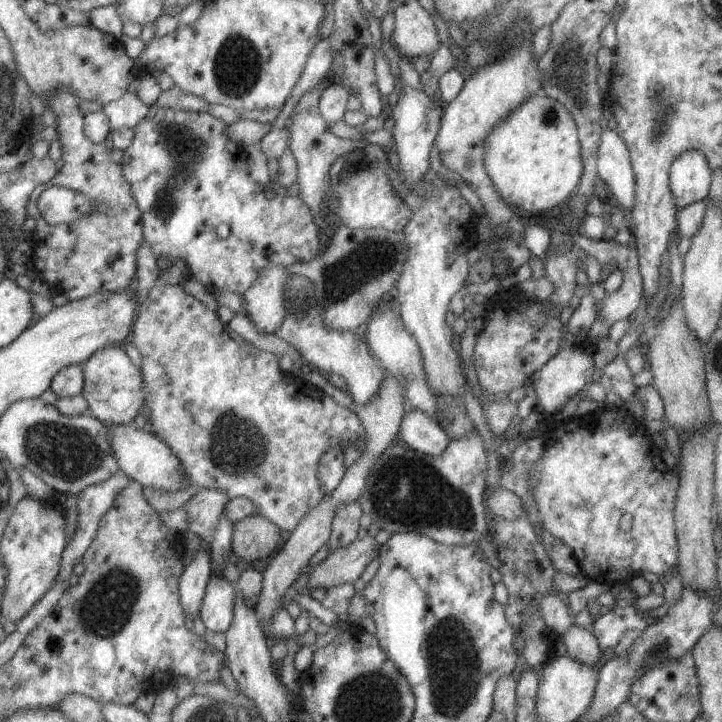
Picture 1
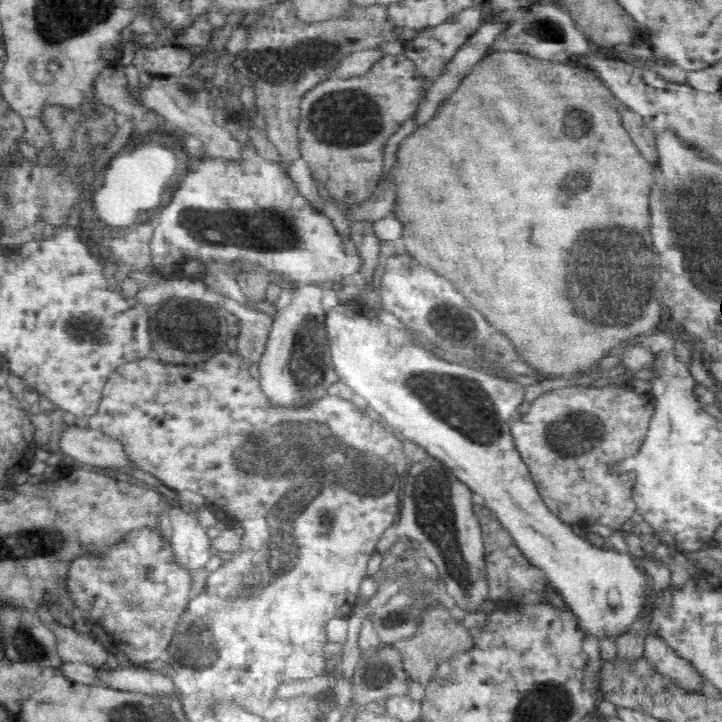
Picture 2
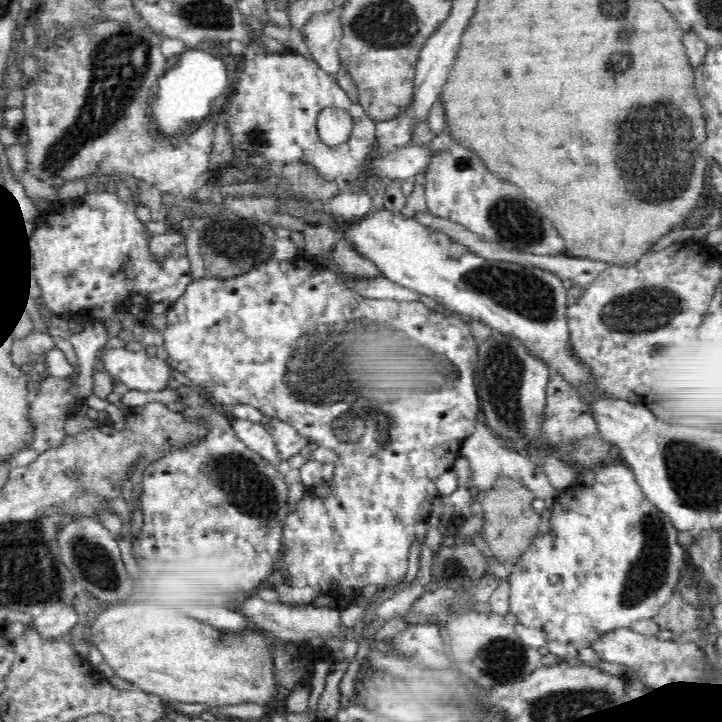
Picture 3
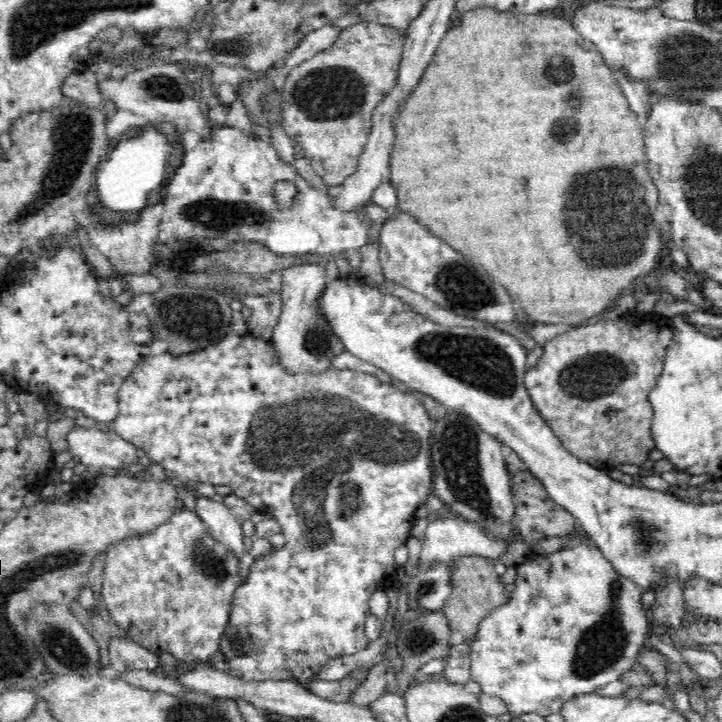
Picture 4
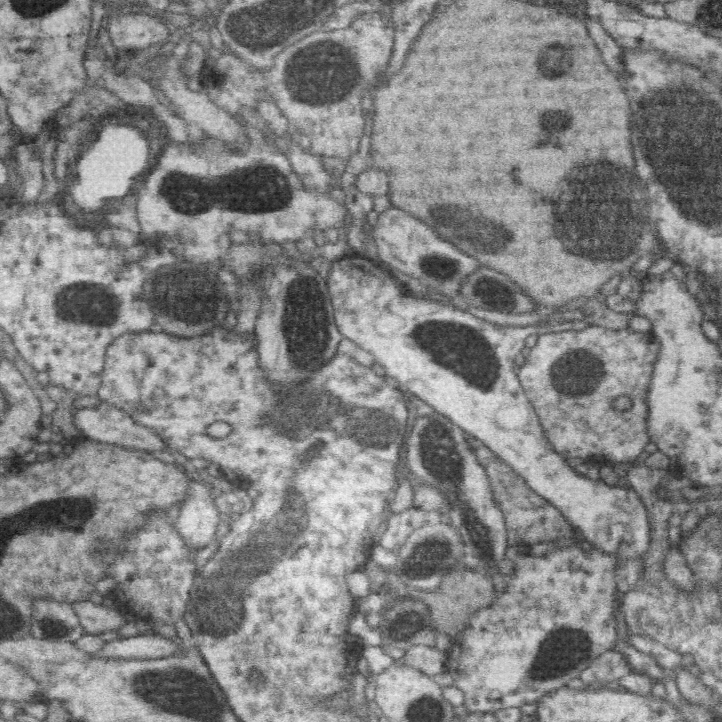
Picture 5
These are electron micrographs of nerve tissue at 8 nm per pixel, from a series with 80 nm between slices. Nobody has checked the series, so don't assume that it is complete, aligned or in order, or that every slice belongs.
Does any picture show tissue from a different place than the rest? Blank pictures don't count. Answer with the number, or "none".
1

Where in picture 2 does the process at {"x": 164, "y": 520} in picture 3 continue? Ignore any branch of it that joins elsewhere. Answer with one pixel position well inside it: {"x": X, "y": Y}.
{"x": 131, "y": 601}

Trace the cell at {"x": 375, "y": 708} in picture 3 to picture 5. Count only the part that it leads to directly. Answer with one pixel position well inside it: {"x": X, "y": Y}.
{"x": 275, "y": 599}

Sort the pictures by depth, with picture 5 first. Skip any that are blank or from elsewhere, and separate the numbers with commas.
5, 2, 4, 3

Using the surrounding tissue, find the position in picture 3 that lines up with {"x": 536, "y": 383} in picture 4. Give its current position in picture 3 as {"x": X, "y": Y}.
{"x": 580, "y": 315}

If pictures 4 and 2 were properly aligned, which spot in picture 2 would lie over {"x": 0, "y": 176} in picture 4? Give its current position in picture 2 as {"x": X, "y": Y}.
{"x": 13, "y": 160}

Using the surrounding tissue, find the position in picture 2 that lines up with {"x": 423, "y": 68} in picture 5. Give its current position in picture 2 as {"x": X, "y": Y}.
{"x": 441, "y": 118}

